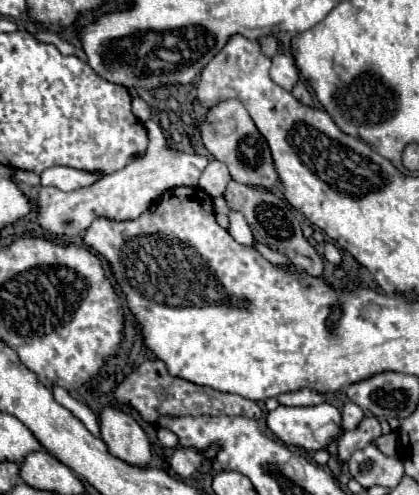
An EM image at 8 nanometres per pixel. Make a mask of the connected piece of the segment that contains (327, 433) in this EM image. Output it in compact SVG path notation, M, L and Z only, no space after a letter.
M324 401L324 403L318 403L314 407L284 407L284 405L278 405L278 409L270 411L268 413L268 427L270 431L282 439L286 445L296 445L296 447L302 447L306 451L318 451L318 449L324 449L326 445L330 445L342 431L342 415L340 411Z

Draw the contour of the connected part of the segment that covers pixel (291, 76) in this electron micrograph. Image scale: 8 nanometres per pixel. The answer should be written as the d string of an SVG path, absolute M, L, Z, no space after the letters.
M276 53L276 55L272 57L270 77L272 77L274 83L278 83L280 87L284 87L286 91L292 91L294 83L298 81L298 69L296 69L296 65L294 65L292 55Z

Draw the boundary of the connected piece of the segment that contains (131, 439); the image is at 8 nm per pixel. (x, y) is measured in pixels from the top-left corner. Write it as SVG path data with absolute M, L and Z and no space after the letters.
M104 409L100 415L100 431L102 441L114 457L134 467L146 467L150 463L150 441L144 429L130 415L118 409Z

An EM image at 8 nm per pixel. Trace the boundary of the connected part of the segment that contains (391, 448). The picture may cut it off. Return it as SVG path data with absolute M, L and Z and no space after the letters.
M391 433L388 435L381 435L374 440L373 444L376 445L385 455L397 456L399 454L398 433Z

